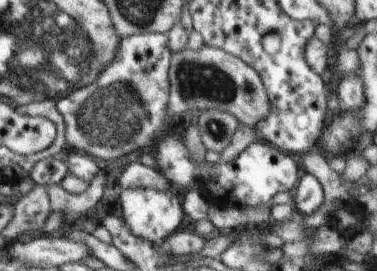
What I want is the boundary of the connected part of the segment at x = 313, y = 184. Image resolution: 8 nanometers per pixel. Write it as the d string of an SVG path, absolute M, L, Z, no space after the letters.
M302 172L293 193L291 202L296 215L302 218L316 212L324 200L322 185L313 174L306 172Z

